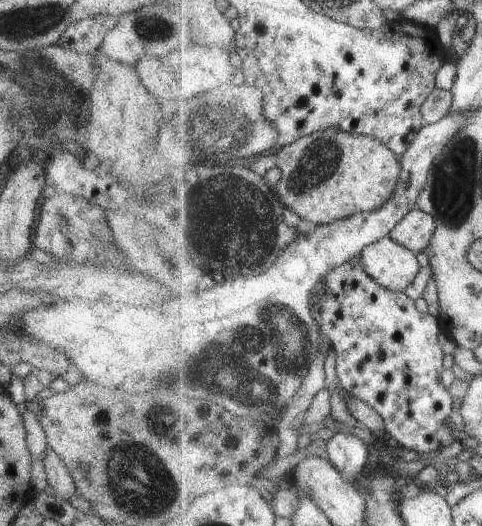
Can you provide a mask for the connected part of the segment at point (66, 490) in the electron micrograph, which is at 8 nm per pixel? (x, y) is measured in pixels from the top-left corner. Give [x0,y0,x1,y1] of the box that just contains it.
[42,447,77,500]

